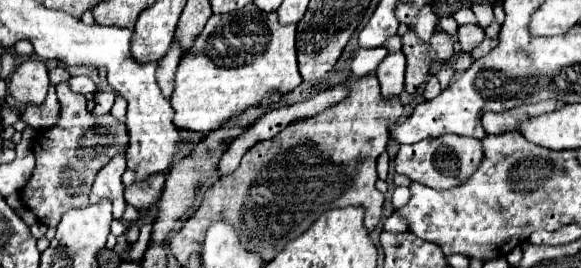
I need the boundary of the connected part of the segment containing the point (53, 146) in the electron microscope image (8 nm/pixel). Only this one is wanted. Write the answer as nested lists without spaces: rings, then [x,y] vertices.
[[[60,83],[56,89],[60,89],[60,119],[54,127],[34,133],[32,151],[36,157],[36,167],[20,193],[22,203],[48,229],[58,225],[64,211],[88,205],[90,187],[100,171],[100,165],[128,145],[128,129],[124,123],[114,121],[114,129],[92,129],[96,121],[92,121],[90,113],[86,111],[86,97],[82,93],[74,93],[70,83]]]

